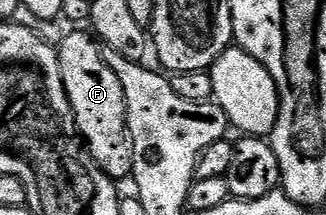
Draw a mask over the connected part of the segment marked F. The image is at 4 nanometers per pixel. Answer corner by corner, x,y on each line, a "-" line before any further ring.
69,30
58,50
66,97
70,97
84,146
93,161
112,180
127,180
132,174
132,140
128,137
128,110
122,93
122,81
118,81
114,69
106,65
101,44
87,30

